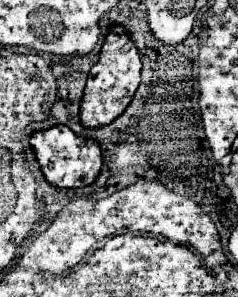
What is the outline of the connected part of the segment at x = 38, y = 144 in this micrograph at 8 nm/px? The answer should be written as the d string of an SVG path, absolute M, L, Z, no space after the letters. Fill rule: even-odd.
M53 126L45 132L35 132L29 138L29 144L35 152L35 158L41 166L41 172L45 180L57 188L83 188L95 182L95 178L101 172L103 158L101 158L101 148L93 140L83 140L75 136L69 128L65 126Z

